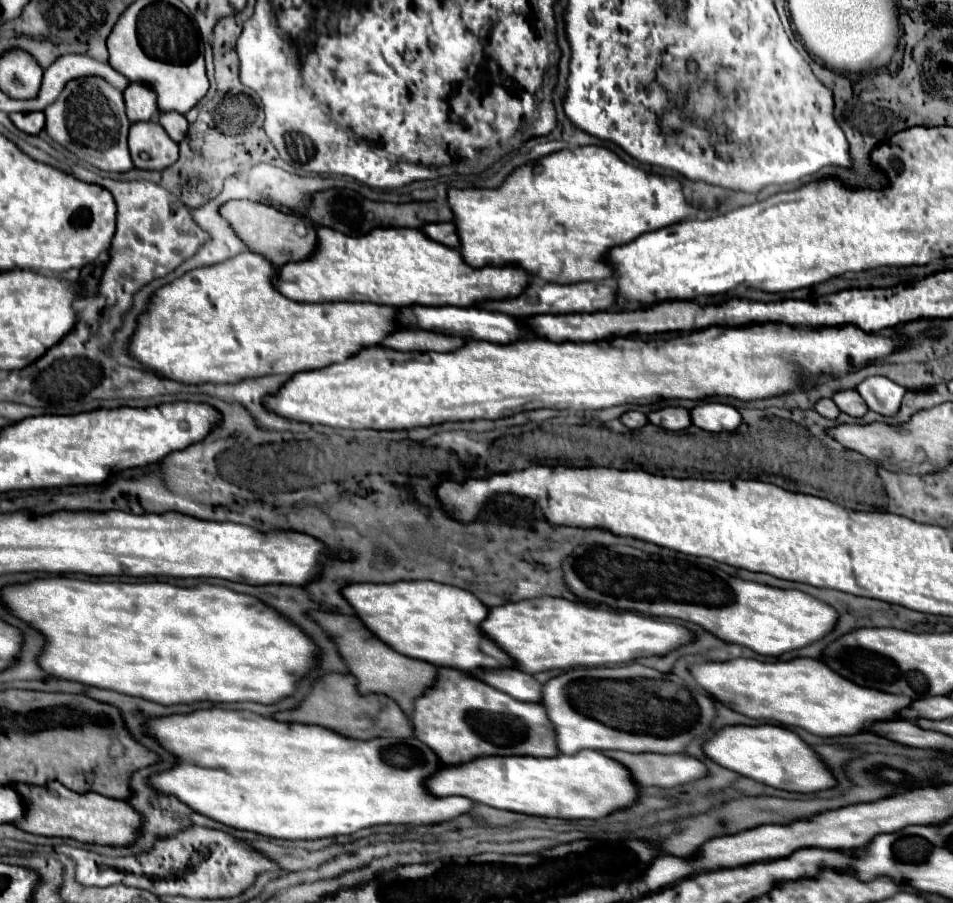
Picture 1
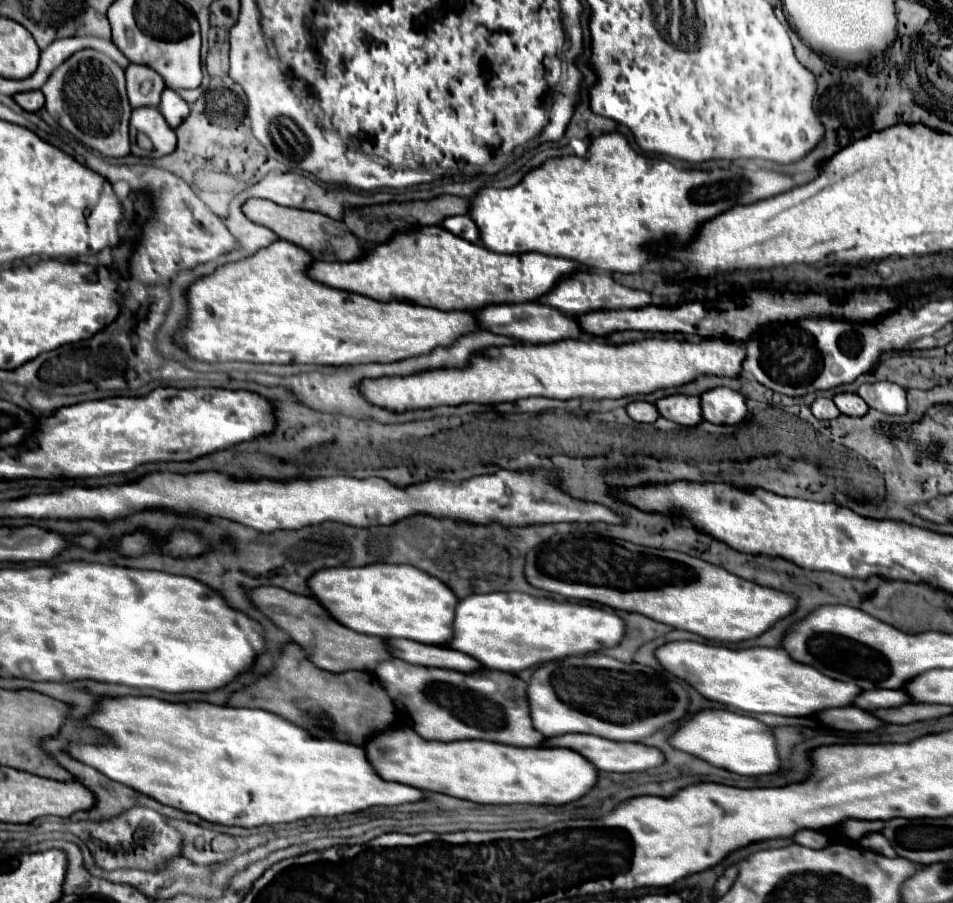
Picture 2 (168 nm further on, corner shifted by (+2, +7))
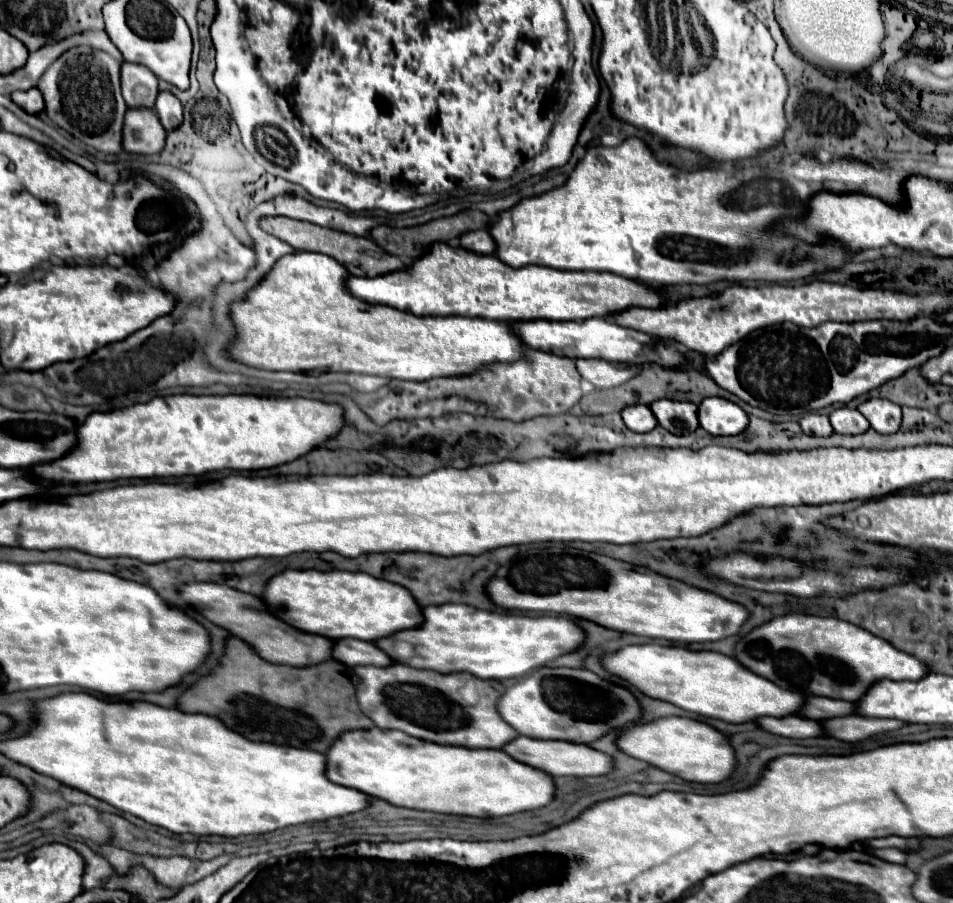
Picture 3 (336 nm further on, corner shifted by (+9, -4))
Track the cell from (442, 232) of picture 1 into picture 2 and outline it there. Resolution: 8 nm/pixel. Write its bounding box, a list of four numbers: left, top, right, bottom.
[443,215,481,243]

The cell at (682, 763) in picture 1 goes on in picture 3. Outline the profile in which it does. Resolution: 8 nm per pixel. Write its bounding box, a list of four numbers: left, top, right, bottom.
[504,736,616,778]

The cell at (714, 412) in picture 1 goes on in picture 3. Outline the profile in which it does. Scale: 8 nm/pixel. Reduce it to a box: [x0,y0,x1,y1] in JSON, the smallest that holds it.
[698,398,748,436]

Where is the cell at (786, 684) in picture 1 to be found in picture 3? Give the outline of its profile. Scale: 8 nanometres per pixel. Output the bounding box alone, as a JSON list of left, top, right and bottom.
[602,644,806,724]

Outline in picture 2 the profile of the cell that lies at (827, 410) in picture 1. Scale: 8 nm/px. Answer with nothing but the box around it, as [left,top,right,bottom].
[811,397,839,419]

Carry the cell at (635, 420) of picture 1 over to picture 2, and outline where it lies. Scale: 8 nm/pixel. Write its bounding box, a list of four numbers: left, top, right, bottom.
[627,401,659,423]

